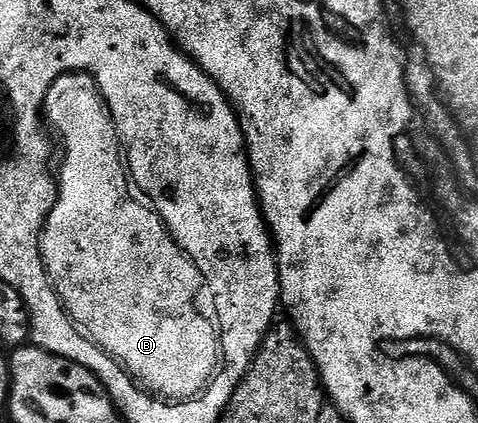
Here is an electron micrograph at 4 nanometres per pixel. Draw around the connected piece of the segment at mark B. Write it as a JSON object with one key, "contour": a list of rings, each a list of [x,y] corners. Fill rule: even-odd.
{"contour":[[[70,73],[60,75],[51,85],[51,89],[45,98],[43,119],[46,124],[53,126],[55,134],[61,138],[61,147],[65,150],[65,160],[61,163],[61,180],[56,180],[57,200],[51,209],[51,213],[45,218],[45,227],[41,230],[41,260],[45,266],[45,276],[48,277],[46,287],[49,287],[49,295],[57,299],[57,311],[65,315],[65,323],[89,343],[89,347],[97,347],[149,403],[161,403],[161,407],[189,407],[189,403],[197,403],[197,399],[205,399],[209,395],[209,387],[225,375],[225,367],[229,367],[229,359],[225,359],[225,327],[221,327],[221,311],[217,311],[217,297],[213,303],[213,315],[205,315],[197,307],[197,291],[199,283],[204,278],[192,263],[189,256],[181,252],[181,247],[173,240],[173,236],[165,227],[160,215],[153,210],[152,206],[135,190],[130,176],[127,174],[126,164],[123,162],[123,152],[120,143],[117,142],[117,130],[113,124],[113,118],[109,112],[109,106],[105,98],[101,96],[101,90],[97,81],[84,73]]]}

